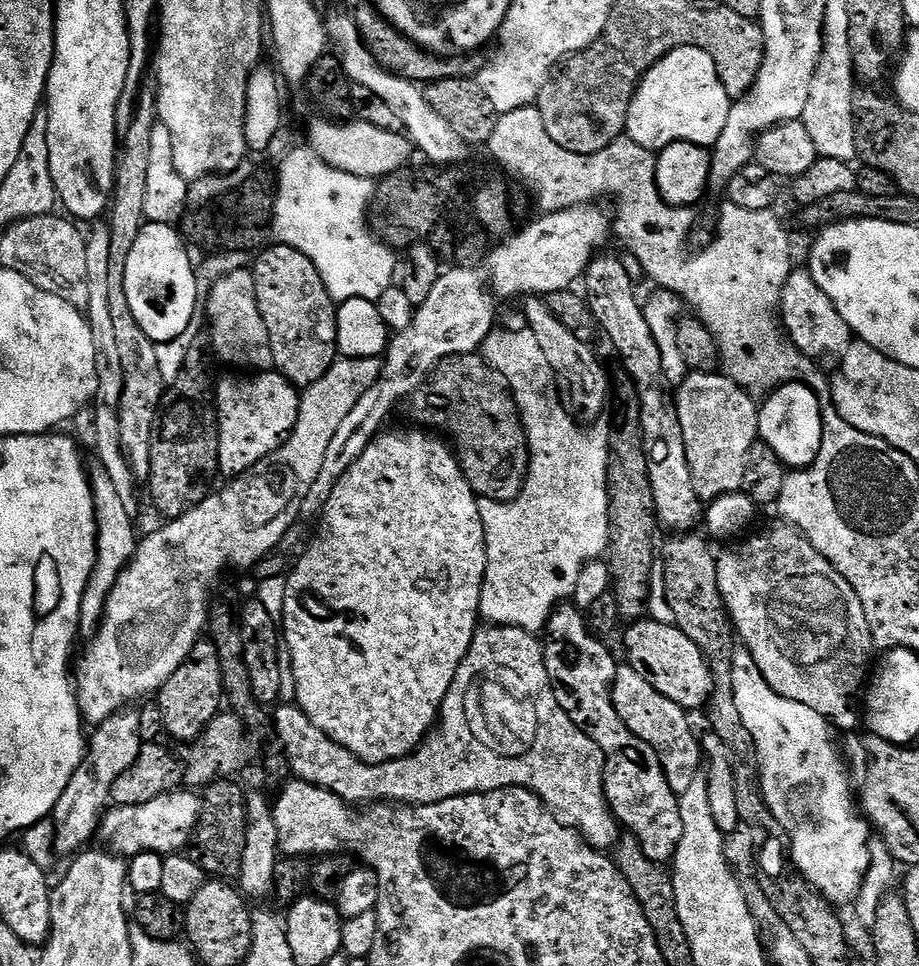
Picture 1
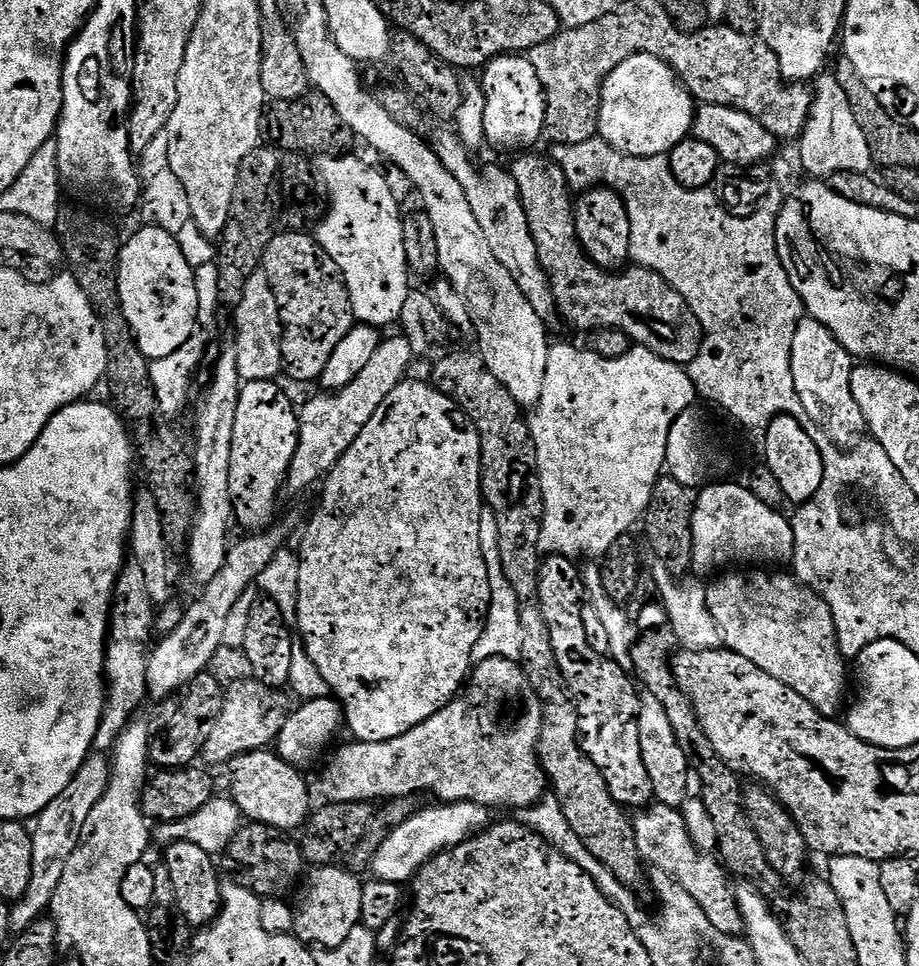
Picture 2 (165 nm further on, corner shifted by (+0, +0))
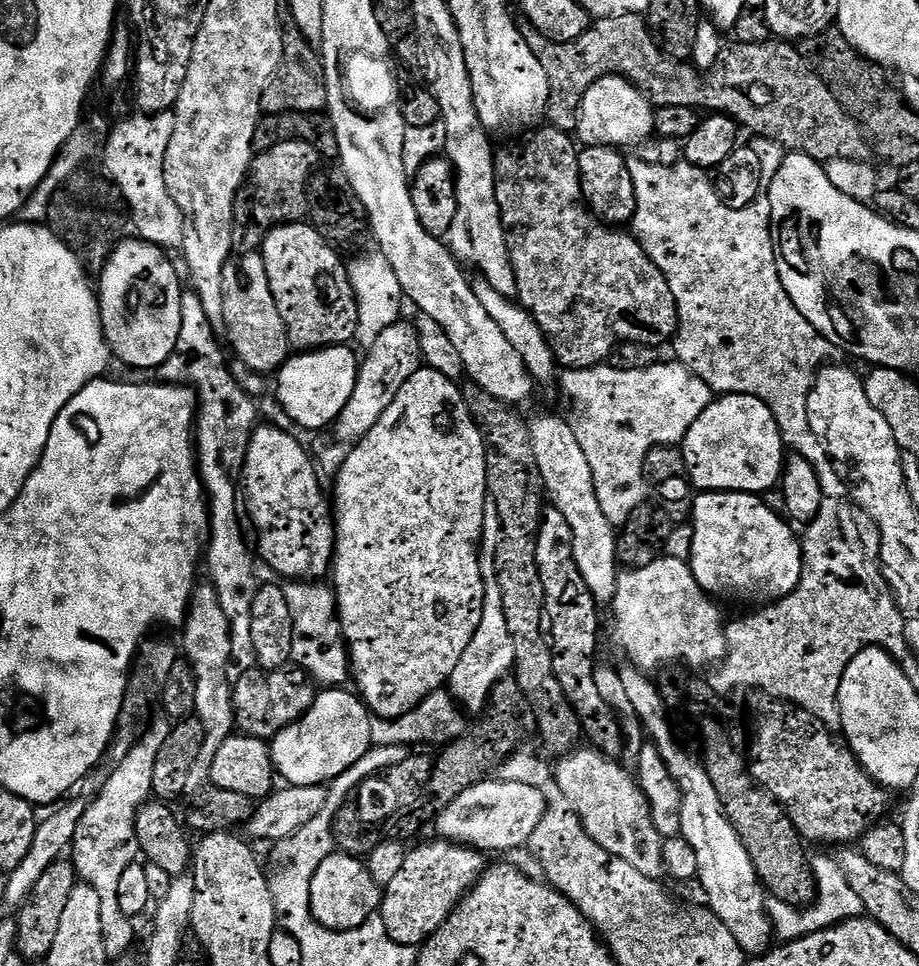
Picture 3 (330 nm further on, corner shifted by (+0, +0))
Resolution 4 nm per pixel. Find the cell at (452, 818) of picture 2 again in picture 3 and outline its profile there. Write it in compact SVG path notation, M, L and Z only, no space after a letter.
M484 778L470 786L470 790L458 794L458 798L454 798L435 816L435 835L441 840L479 849L484 854L508 854L513 850L523 849L529 843L544 810L544 794L538 789L519 785L517 782Z

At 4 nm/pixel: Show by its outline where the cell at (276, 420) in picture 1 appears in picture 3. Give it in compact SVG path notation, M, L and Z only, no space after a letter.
M272 424L251 429L242 473L242 504L247 519L249 516L256 527L254 548L259 559L261 556L278 575L289 581L327 577L332 567L332 552L336 549L334 512L320 493L319 479L309 450L307 452L286 429Z

